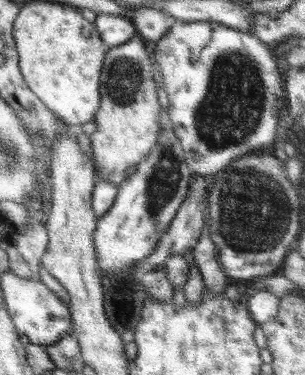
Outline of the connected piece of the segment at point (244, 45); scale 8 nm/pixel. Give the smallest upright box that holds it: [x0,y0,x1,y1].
[151,21,285,177]

